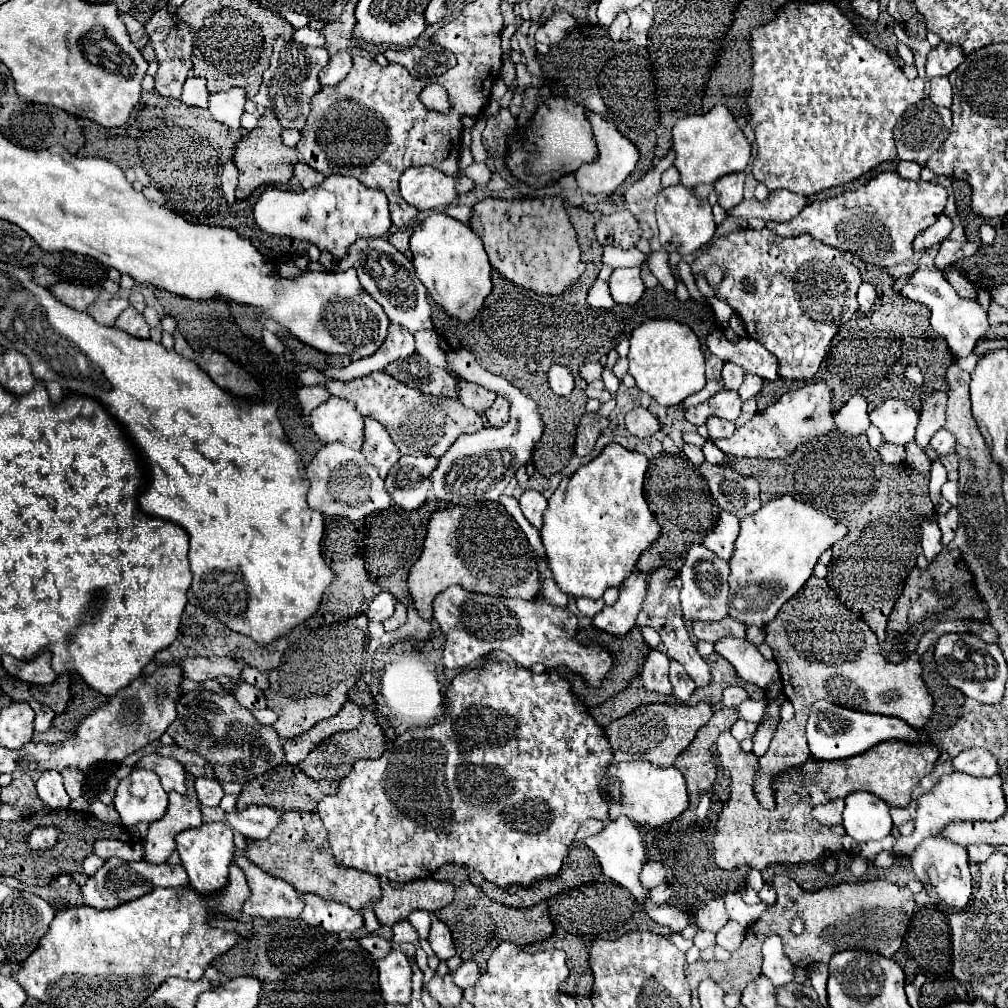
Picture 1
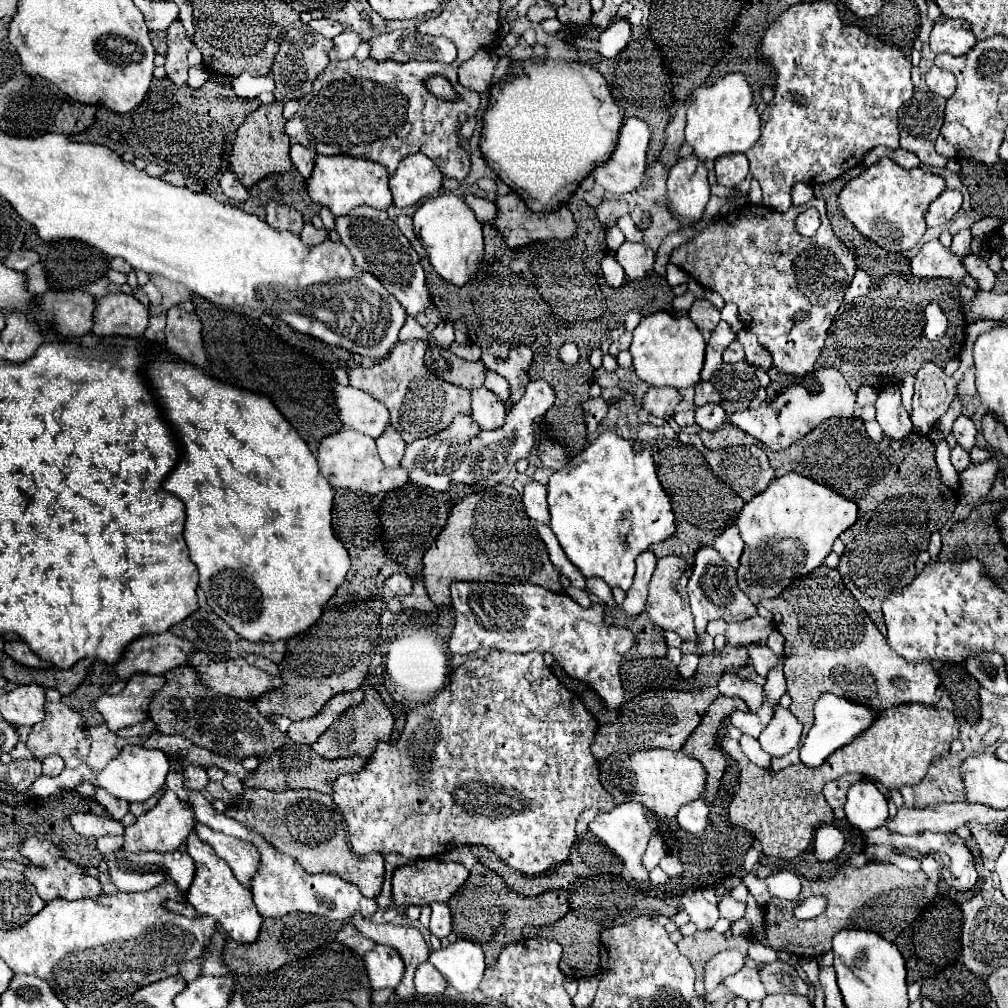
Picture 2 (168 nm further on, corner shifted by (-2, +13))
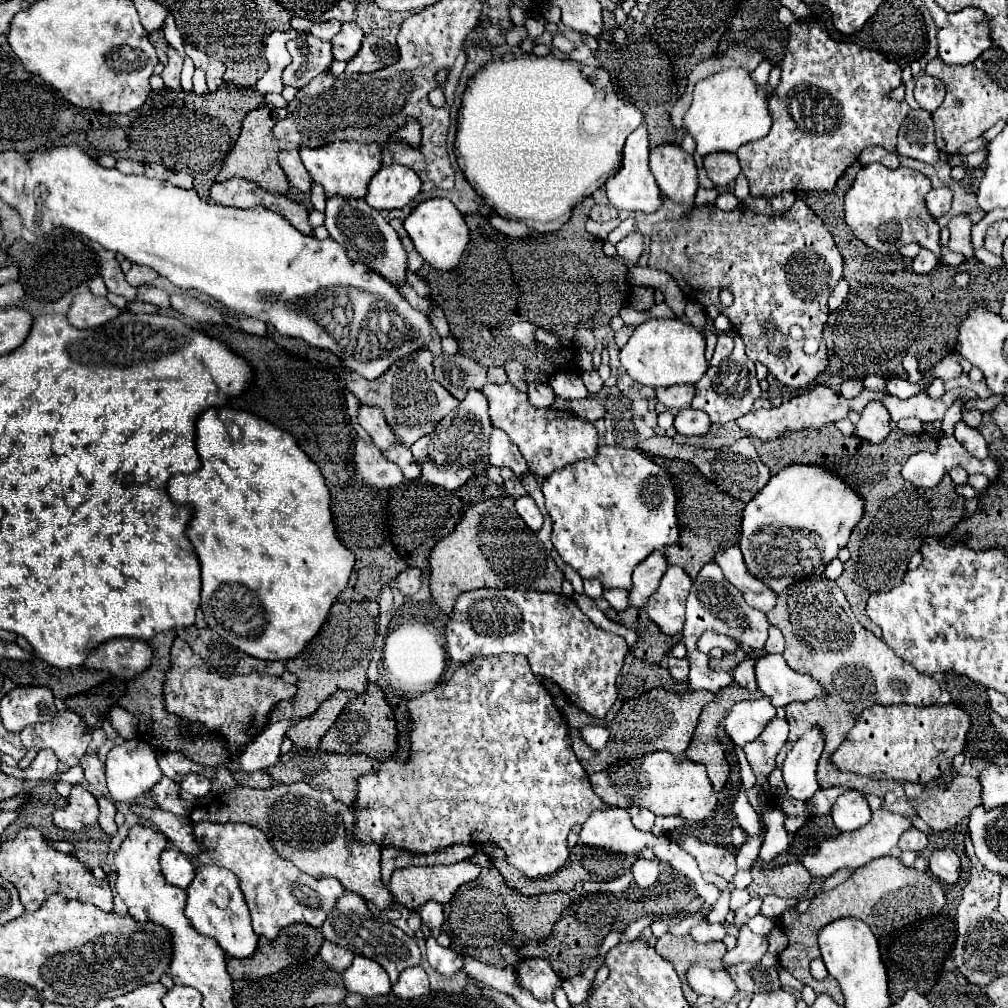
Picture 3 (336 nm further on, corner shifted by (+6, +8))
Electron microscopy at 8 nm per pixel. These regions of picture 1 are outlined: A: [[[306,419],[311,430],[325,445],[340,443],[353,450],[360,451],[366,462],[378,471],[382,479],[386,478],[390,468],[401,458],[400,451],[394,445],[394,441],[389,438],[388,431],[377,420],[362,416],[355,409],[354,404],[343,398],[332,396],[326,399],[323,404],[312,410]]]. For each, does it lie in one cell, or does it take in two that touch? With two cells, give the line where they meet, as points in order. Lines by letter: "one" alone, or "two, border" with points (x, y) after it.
A: two, border (365, 417), (362, 421), (360, 450)

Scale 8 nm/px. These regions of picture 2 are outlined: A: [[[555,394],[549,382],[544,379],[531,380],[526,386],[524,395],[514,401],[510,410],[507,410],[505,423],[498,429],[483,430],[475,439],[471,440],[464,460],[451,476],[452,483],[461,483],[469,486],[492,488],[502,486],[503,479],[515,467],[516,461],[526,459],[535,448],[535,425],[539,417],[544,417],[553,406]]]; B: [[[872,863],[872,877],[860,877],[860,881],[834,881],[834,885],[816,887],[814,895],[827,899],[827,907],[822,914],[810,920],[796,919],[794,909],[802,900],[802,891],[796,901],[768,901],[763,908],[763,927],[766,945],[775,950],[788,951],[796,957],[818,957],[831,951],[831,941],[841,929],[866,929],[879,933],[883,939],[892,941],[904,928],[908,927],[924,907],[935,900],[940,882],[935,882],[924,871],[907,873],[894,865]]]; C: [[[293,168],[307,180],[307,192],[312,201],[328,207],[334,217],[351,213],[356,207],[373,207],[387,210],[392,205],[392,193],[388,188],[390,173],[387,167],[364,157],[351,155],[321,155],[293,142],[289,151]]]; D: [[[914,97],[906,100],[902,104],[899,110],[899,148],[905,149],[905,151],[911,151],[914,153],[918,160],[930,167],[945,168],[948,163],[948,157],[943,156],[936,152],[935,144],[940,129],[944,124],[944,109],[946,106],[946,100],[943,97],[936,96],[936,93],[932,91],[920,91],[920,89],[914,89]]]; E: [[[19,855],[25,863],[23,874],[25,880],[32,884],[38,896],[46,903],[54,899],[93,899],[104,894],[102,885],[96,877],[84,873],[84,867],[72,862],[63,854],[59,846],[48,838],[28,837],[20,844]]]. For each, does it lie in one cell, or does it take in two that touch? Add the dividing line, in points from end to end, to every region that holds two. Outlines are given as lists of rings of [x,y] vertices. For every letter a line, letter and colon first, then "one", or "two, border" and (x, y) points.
A: one
B: one
C: two, border (317, 154), (314, 157), (311, 175), (307, 180)
D: one
E: one

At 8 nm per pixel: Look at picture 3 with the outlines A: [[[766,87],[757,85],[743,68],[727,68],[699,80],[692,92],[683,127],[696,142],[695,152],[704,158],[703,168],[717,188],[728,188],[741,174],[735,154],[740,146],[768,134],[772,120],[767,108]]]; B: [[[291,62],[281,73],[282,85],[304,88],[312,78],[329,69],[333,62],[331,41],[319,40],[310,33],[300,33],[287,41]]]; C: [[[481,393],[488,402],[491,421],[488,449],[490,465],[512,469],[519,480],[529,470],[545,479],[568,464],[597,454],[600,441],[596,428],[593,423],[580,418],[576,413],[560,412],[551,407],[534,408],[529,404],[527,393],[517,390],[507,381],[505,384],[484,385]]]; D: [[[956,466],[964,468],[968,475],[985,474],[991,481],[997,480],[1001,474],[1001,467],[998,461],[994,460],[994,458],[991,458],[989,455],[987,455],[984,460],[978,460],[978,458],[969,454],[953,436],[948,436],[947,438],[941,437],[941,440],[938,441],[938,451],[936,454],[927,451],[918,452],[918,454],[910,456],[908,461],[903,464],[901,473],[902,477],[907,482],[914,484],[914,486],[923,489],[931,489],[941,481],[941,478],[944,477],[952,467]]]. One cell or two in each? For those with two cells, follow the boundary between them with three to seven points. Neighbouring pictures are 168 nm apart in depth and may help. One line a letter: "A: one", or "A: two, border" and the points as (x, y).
A: two, border (734, 153), (732, 151), (715, 151), (702, 156)
B: one
C: two, border (491, 425), (496, 425), (508, 436), (518, 448), (529, 469)
D: one

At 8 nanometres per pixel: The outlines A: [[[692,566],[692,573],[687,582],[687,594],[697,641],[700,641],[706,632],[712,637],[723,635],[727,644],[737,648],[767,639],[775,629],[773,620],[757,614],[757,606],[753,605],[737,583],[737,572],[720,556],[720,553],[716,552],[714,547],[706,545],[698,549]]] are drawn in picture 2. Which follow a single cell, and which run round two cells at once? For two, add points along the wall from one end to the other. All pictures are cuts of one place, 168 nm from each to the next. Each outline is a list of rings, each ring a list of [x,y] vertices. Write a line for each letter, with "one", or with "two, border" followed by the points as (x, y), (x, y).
A: two, border (756, 615), (742, 621), (711, 620), (706, 626), (707, 631)

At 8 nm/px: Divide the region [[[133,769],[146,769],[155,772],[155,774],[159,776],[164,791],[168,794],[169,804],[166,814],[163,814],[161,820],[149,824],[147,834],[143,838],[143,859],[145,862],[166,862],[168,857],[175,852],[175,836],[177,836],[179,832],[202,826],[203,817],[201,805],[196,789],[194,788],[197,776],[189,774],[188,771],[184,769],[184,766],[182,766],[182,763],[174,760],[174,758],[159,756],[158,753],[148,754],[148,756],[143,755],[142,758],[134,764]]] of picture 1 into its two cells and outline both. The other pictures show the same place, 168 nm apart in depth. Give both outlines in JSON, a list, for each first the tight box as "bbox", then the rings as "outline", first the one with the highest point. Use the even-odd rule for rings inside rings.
[{"bbox":[133,753,188,793],"outline":[[[158,753],[143,755],[134,764],[133,769],[146,769],[155,772],[166,793],[172,790],[178,793],[186,791],[185,778],[188,771],[184,769],[182,763],[174,760],[174,758],[159,756]]]},{"bbox":[143,772,202,862],"outline":[[[187,772],[185,778],[186,791],[168,792],[169,804],[166,814],[161,820],[149,824],[147,834],[143,838],[143,859],[145,862],[166,862],[175,852],[175,836],[179,832],[202,826],[202,810],[194,783],[197,776]]]}]

